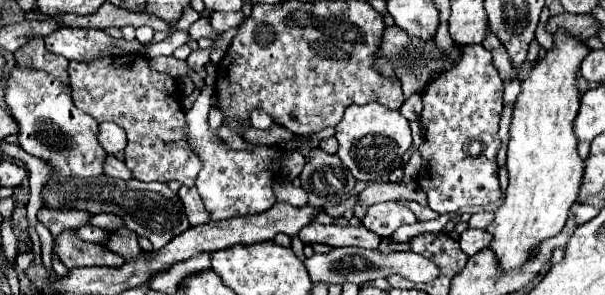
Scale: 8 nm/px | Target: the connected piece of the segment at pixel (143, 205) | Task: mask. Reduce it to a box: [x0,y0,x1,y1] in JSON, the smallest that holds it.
[41,175,191,249]

